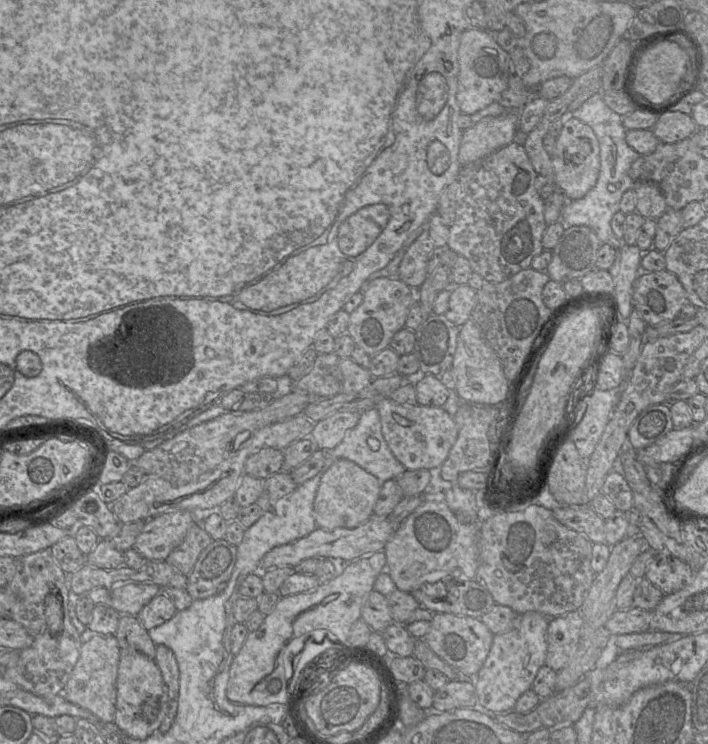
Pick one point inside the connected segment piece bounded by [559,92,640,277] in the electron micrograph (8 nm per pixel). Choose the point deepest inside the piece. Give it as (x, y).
(596, 209)

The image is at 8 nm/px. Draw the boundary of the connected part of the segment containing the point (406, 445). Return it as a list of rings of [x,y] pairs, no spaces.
[[[385,398],[375,408],[379,412],[382,435],[388,447],[407,470],[439,468],[446,460],[457,439],[458,427],[443,407],[402,405]]]

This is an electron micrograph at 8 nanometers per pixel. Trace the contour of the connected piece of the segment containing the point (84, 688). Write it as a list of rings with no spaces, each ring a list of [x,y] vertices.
[[[101,634],[82,643],[79,658],[59,695],[87,709],[104,723],[113,722],[116,713],[116,682],[122,650],[114,634]]]

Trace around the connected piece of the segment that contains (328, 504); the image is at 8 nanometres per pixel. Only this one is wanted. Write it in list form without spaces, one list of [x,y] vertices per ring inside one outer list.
[[[348,459],[336,460],[322,475],[313,503],[313,516],[317,527],[355,528],[373,515],[382,482]]]

